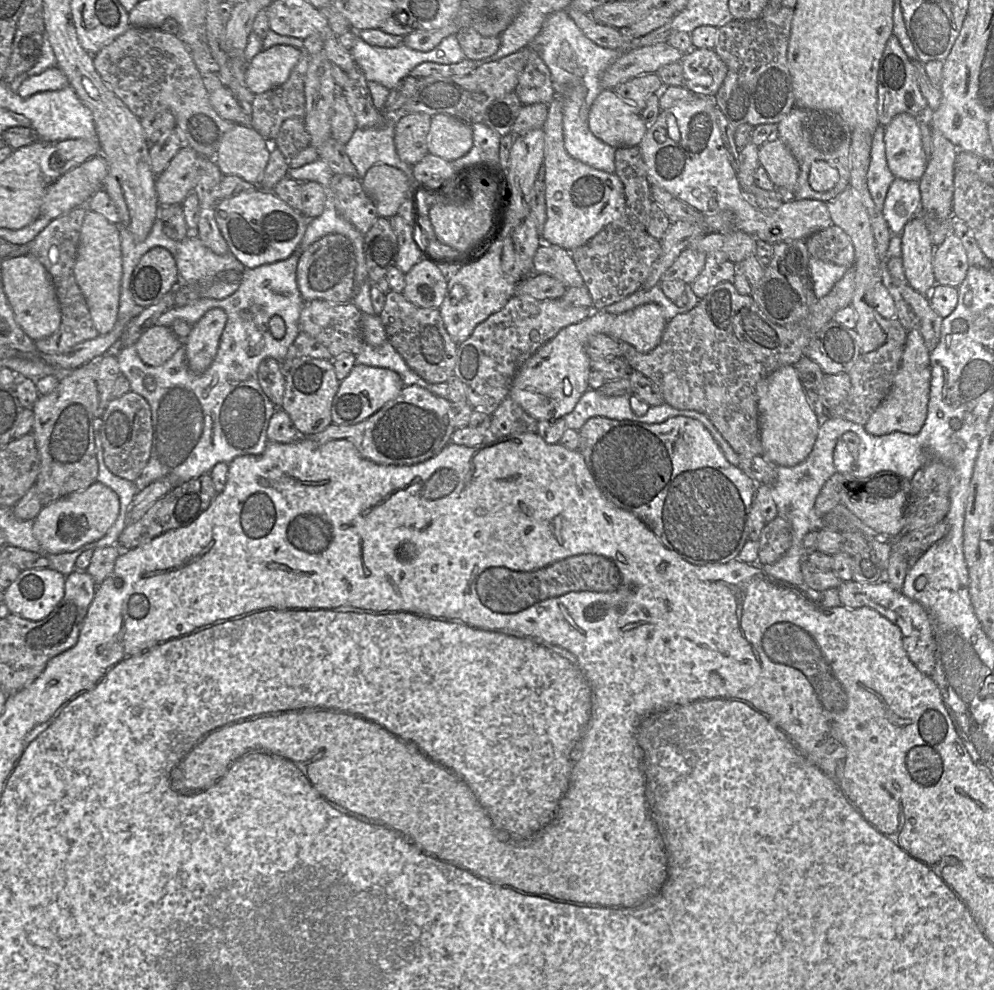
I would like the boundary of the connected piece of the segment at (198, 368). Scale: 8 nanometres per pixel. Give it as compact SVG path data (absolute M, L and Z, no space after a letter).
M221 308L208 310L182 340L189 369L195 374L204 373L217 354L219 341L226 325L227 315Z

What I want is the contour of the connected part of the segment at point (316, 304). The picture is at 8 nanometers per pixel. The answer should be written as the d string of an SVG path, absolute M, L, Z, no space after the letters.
M312 300L304 302L299 318L300 332L307 333L316 341L325 346L333 358L344 353L356 355L360 348L366 344L361 330L362 312L352 302L330 303L325 300Z

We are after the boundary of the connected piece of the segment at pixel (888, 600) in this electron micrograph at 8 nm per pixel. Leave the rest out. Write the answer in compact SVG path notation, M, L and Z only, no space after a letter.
M885 579L878 583L842 581L837 590L842 606L870 607L897 625L901 630L903 645L910 661L920 672L930 677L935 664L934 630L932 620L921 604L905 596L902 591L894 589Z

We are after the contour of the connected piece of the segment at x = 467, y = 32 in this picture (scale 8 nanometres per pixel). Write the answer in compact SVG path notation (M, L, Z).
M471 27L461 28L456 37L466 58L482 62L494 55L500 46L500 36L485 37Z

